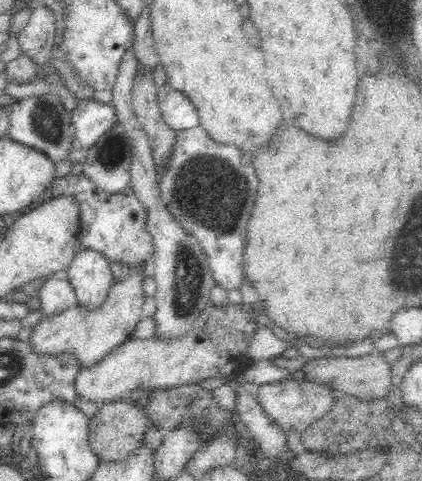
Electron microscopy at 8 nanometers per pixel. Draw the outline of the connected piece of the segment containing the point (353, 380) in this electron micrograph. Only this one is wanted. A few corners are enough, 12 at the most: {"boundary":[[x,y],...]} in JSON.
{"boundary":[[382,353],[320,357],[299,375],[380,399],[395,386]]}

